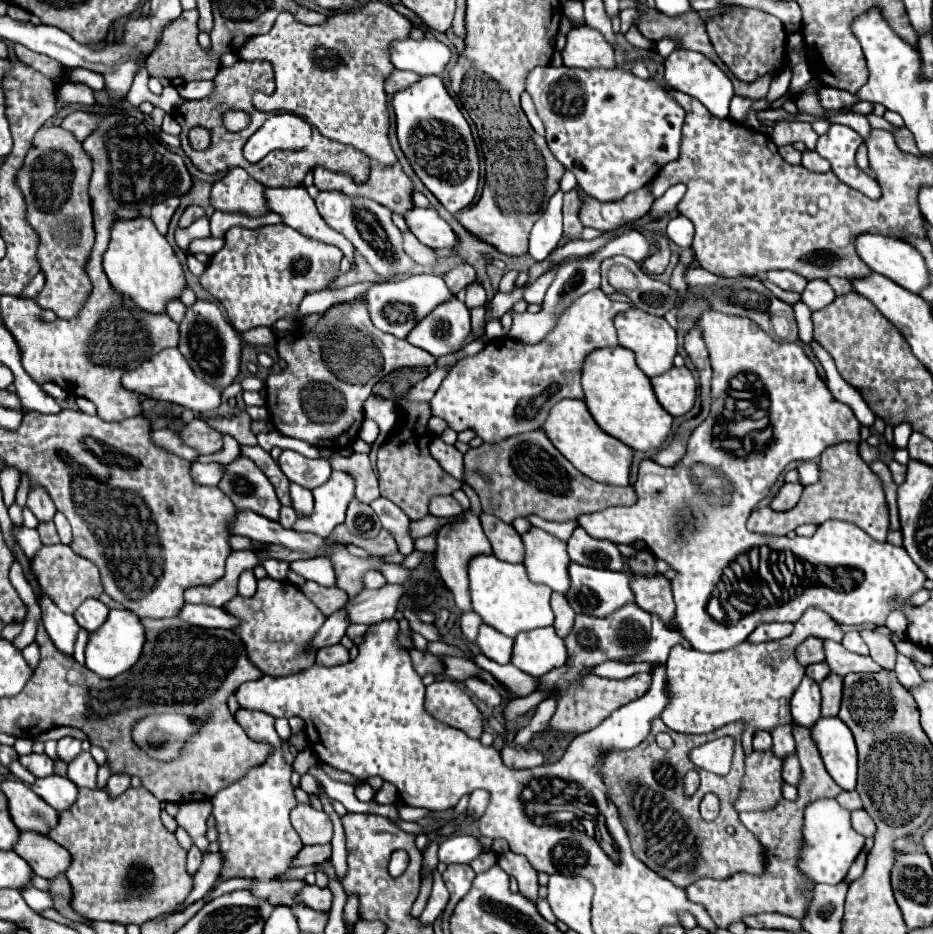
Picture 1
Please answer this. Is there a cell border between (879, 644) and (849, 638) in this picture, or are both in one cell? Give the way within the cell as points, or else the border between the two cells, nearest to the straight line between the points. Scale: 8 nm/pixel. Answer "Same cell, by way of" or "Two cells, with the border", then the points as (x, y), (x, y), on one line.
Two cells, with the border (860, 632), (861, 638), (863, 638), (863, 640), (867, 643), (867, 646), (870, 648), (871, 654)

